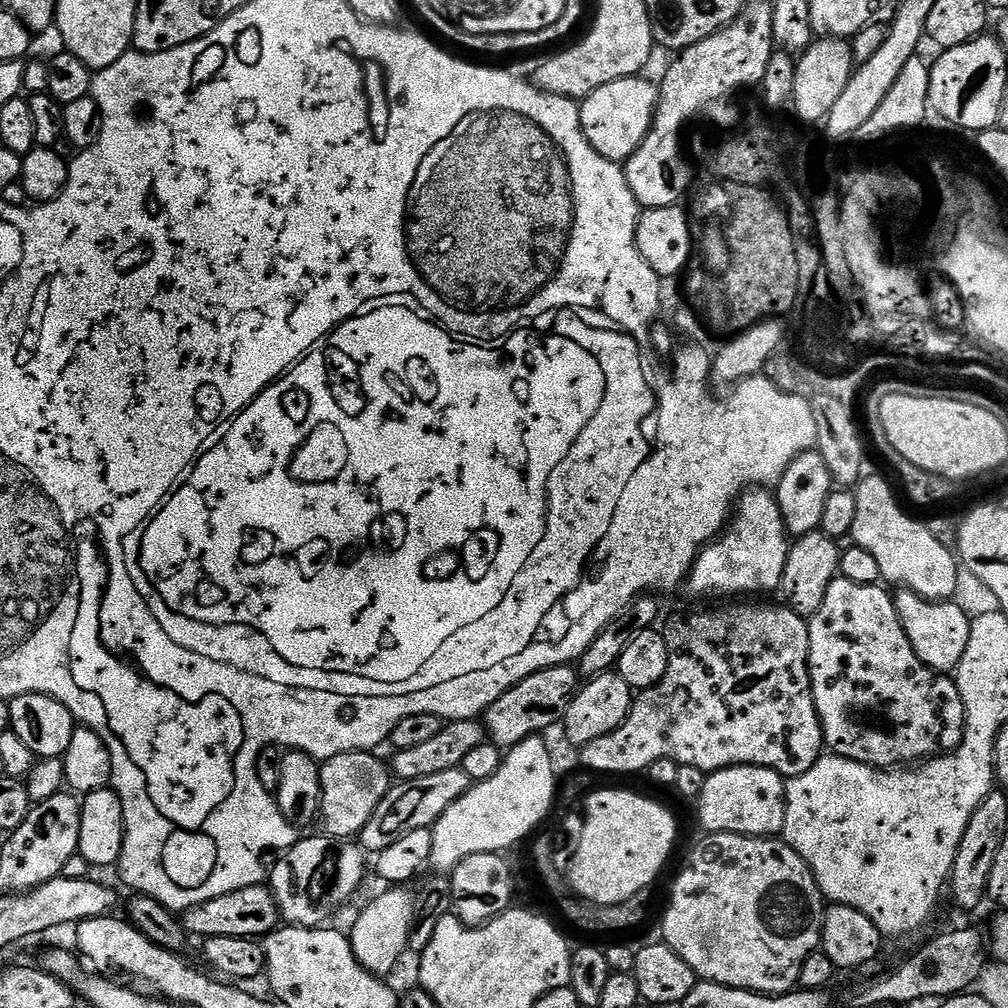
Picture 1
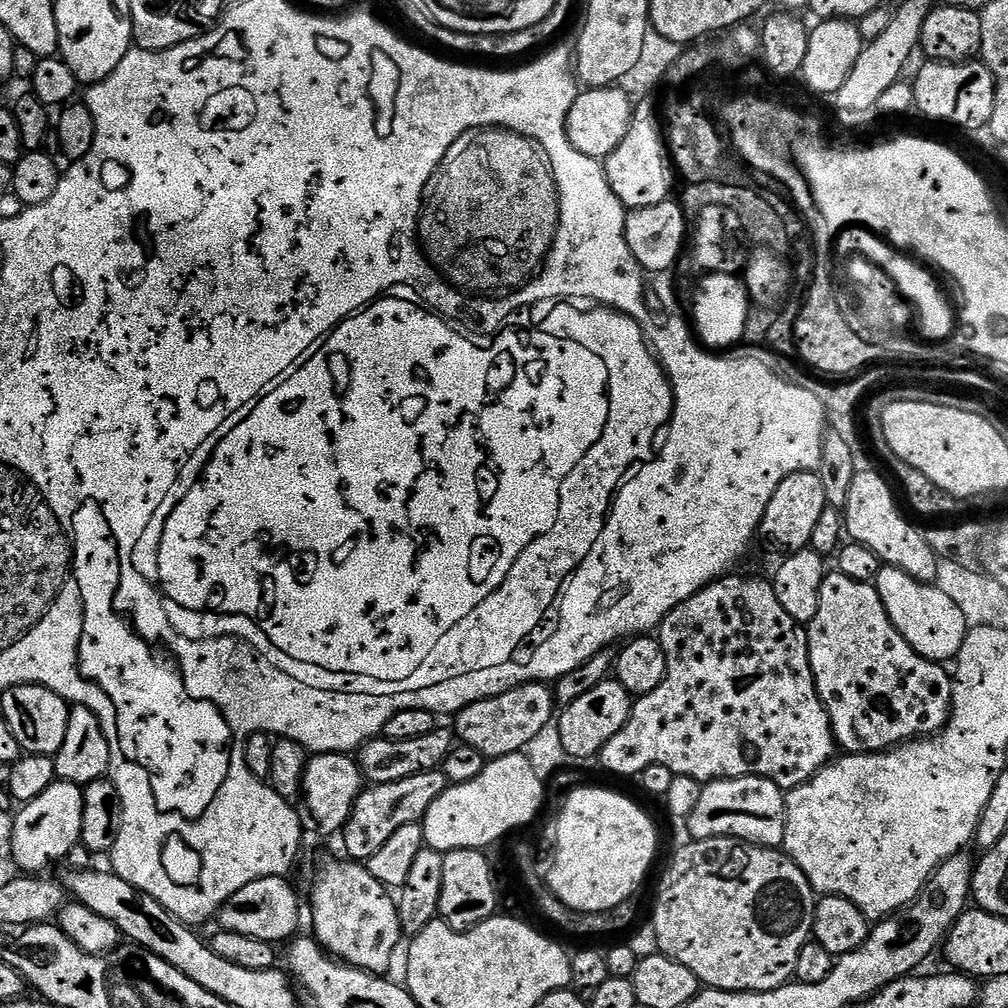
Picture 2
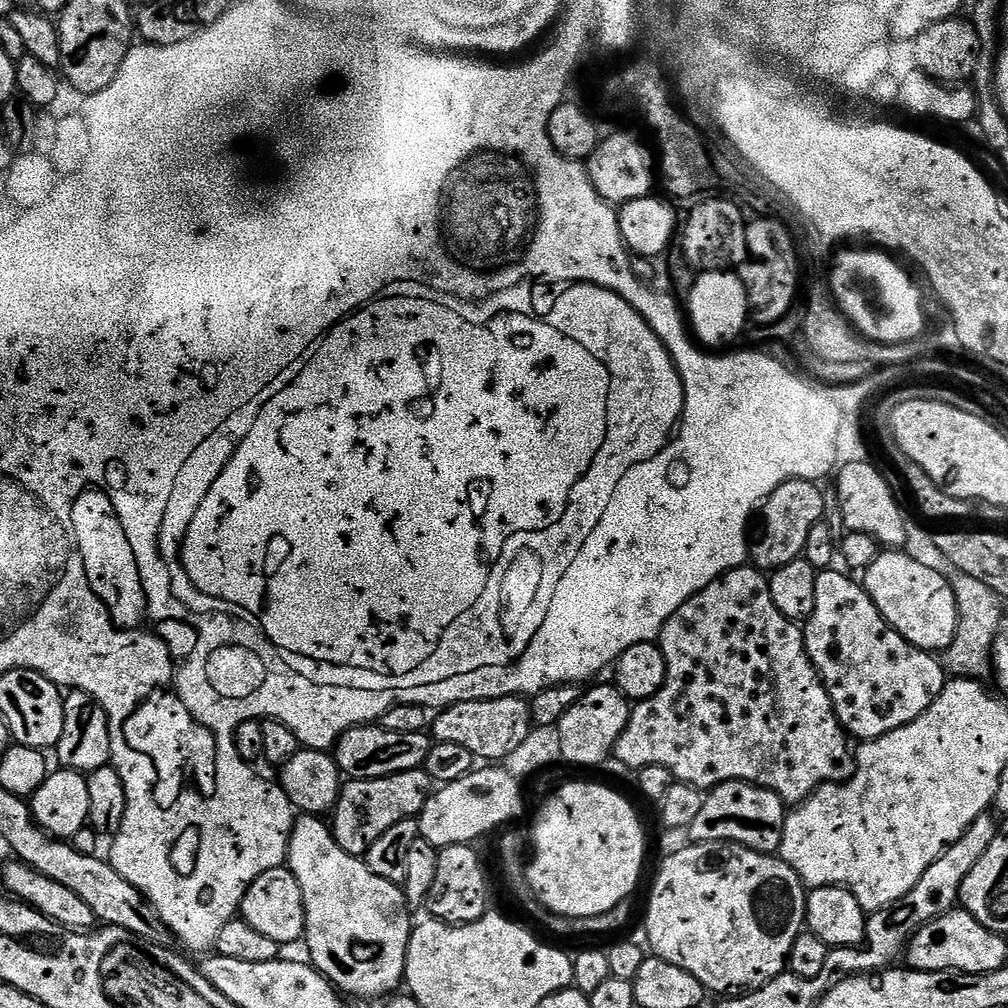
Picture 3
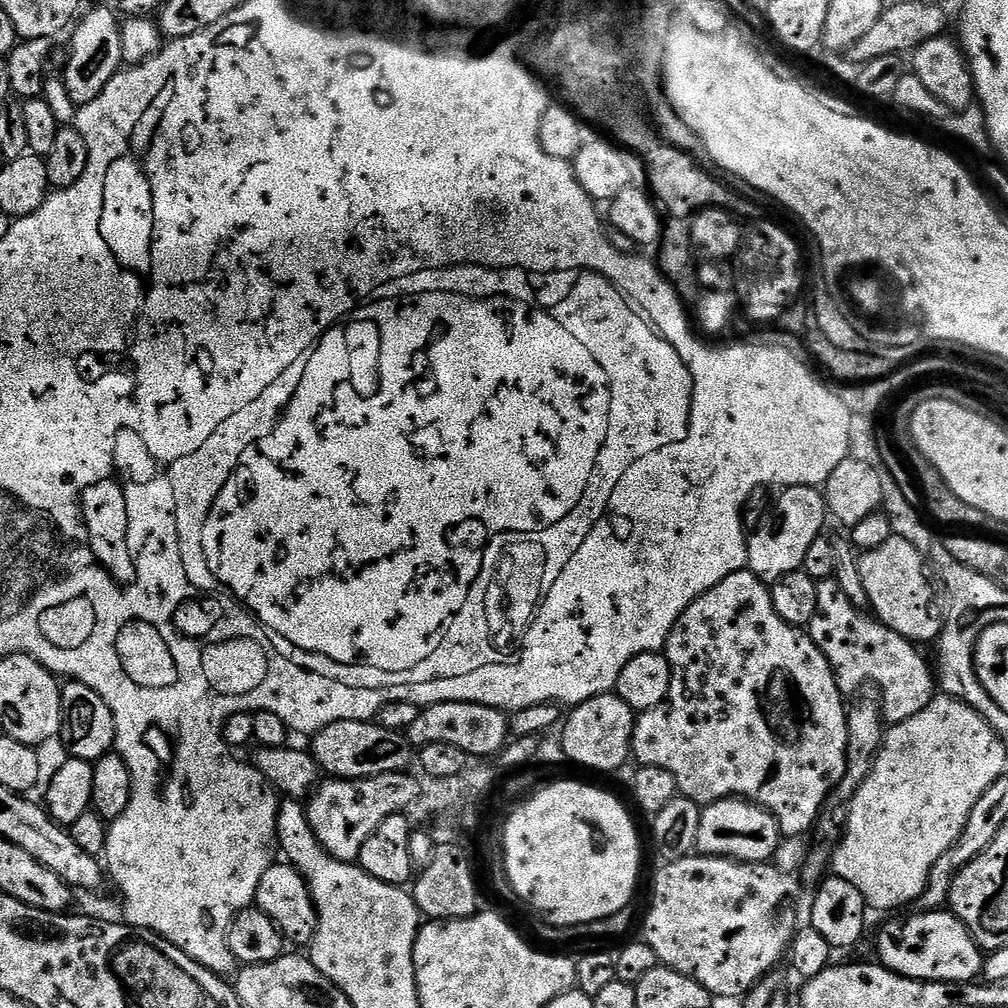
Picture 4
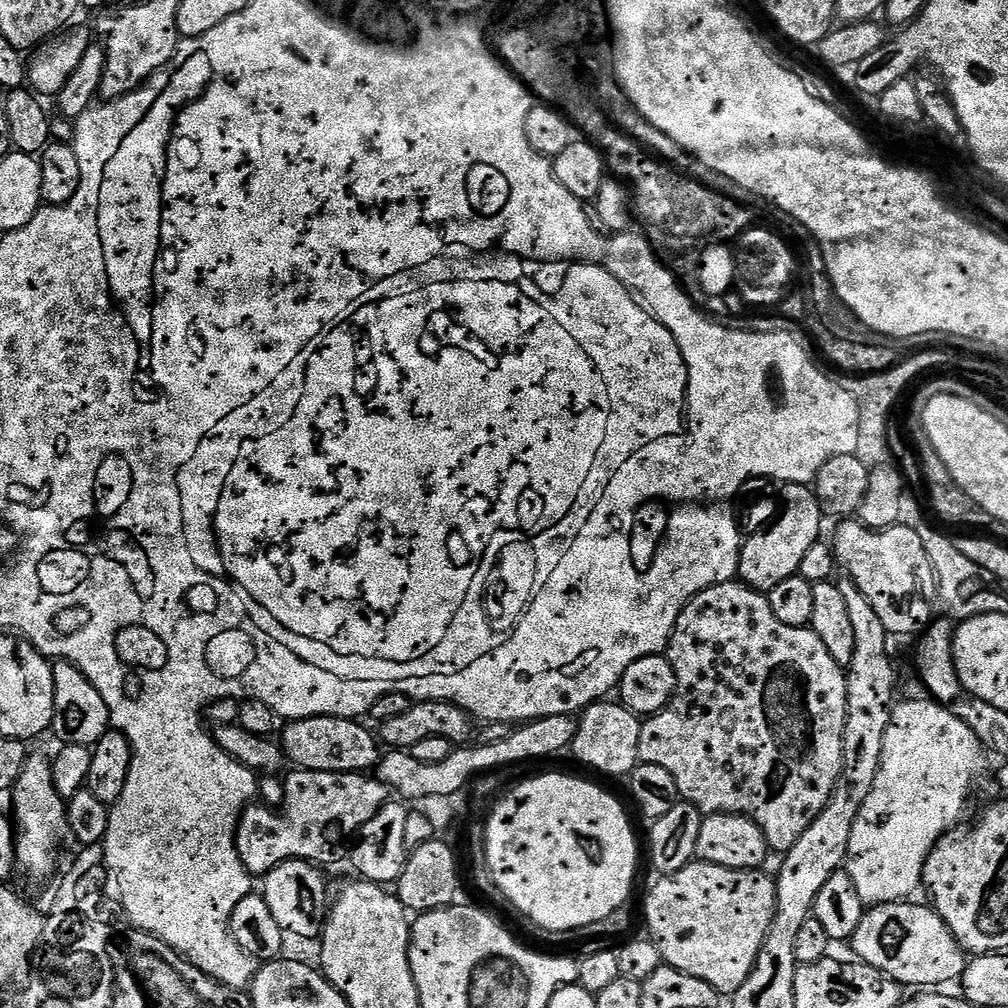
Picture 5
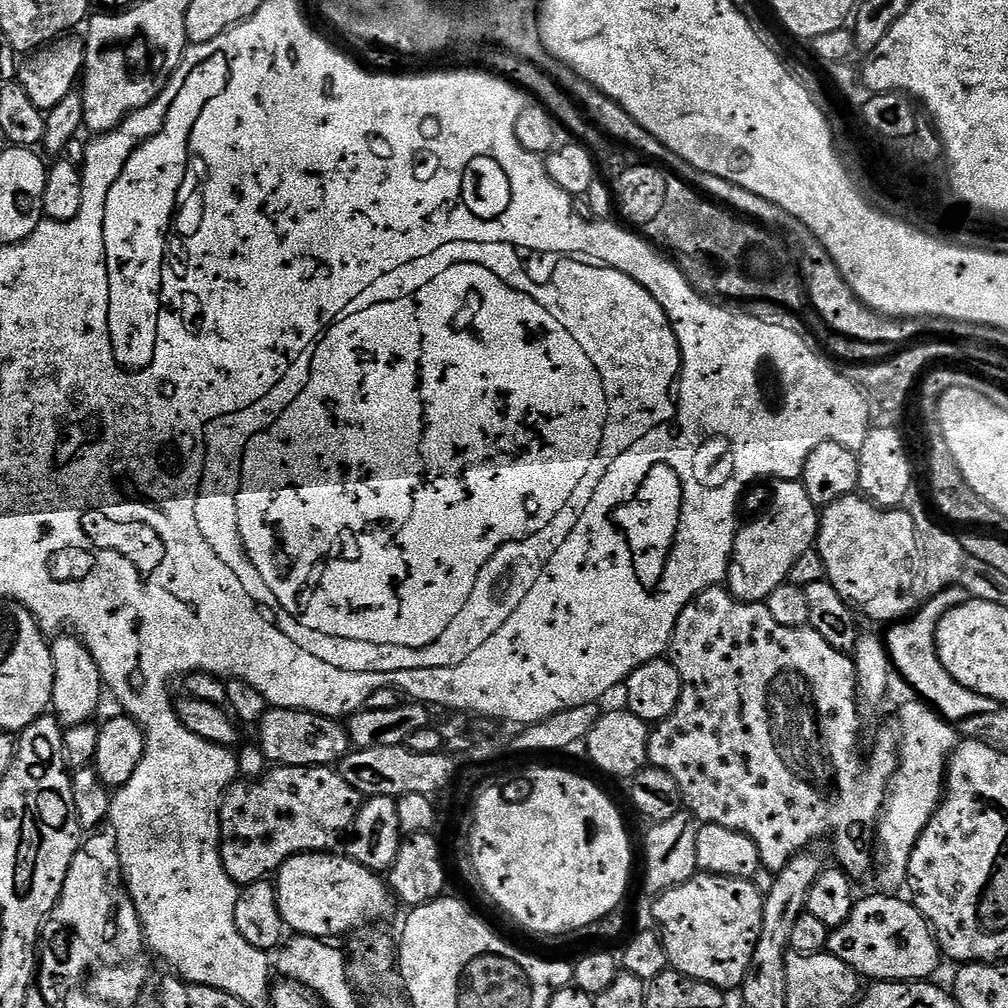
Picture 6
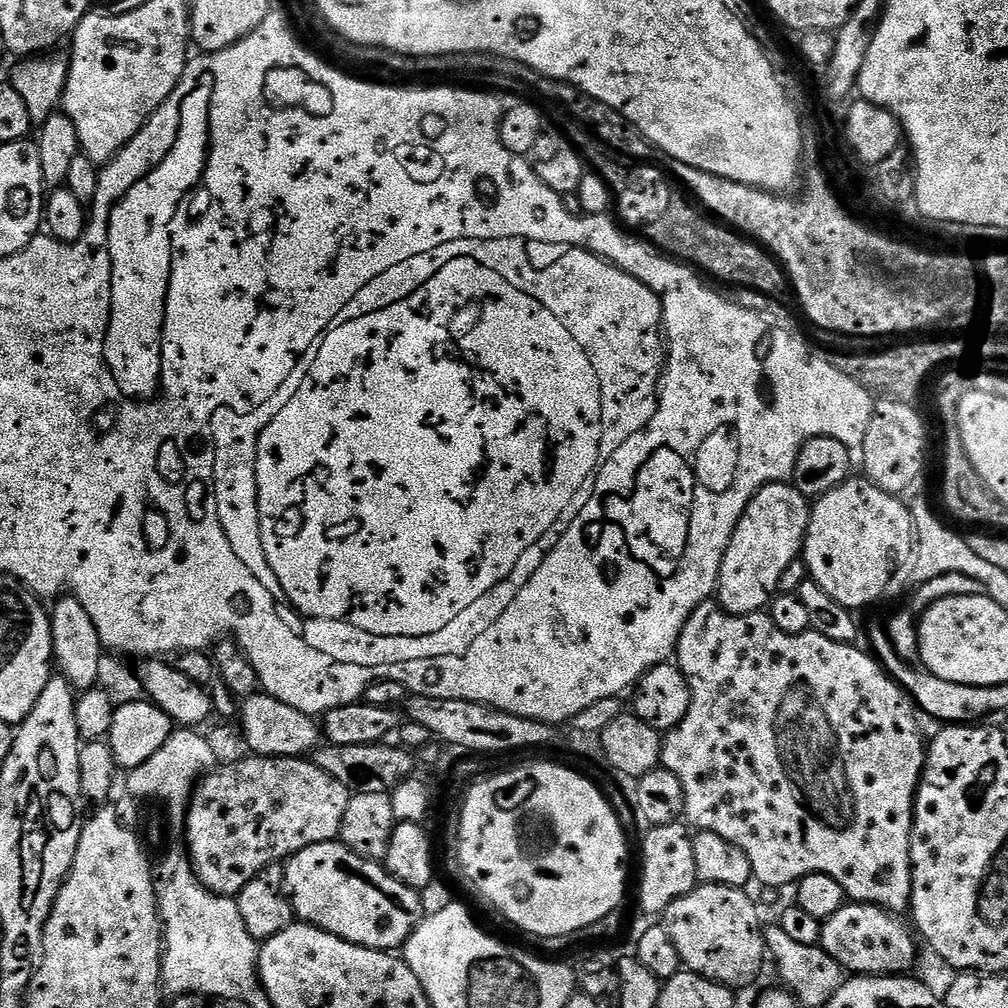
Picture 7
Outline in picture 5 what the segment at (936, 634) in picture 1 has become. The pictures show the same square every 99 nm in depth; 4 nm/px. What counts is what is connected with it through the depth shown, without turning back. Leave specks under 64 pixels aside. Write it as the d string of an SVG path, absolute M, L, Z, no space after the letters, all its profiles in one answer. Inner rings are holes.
M856 518L845 519L841 524L844 525L834 539L837 565L866 594L878 618L882 618L882 626L893 637L915 637L923 632L934 619L924 580L931 581L934 573L916 529L900 523L889 528L867 528Z

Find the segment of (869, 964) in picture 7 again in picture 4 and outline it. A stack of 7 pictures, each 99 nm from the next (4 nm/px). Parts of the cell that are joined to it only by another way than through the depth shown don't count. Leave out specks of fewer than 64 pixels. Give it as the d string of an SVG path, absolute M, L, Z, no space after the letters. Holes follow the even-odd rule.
M920 910L909 920L892 920L876 936L876 952L879 963L911 980L941 980L951 984L966 984L975 981L983 973L985 953L970 930L951 910Z

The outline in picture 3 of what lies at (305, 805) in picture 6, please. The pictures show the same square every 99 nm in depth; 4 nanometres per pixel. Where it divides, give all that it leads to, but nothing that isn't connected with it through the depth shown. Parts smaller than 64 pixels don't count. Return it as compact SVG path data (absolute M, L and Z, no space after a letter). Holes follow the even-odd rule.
M423 768L373 780L349 779L341 787L336 807L330 813L333 837L347 854L362 858L370 850L370 846L374 846L374 842L378 842L378 838L382 838L382 834L390 830L390 826L403 820L417 819L433 791L434 782Z

